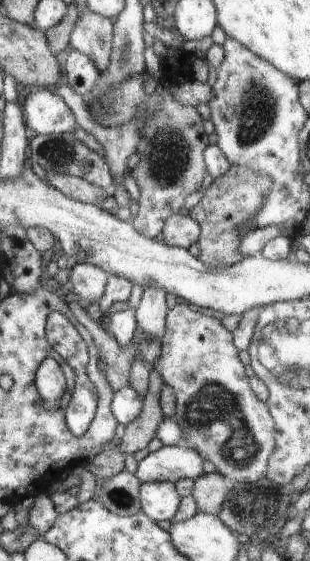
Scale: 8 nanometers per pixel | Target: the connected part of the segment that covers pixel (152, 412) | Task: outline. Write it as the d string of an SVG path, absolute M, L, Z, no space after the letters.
M154 368L149 374L148 390L144 395L143 413L134 422L125 426L124 435L121 437L119 449L125 453L137 453L145 449L156 436L157 428L164 420L164 413L160 408L159 396L164 381Z

